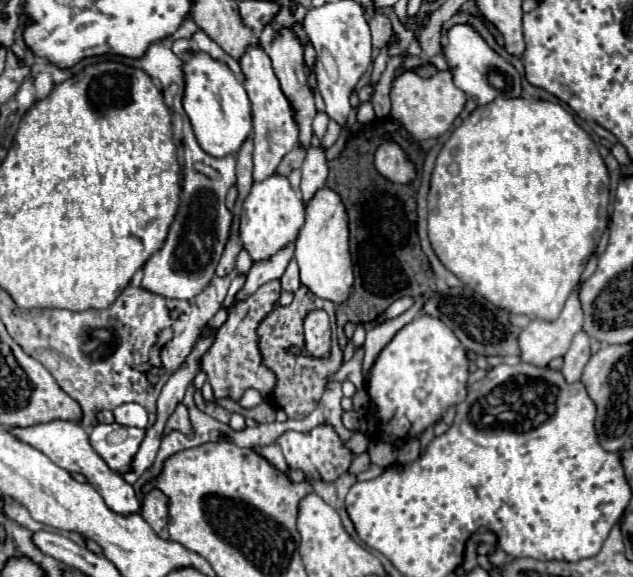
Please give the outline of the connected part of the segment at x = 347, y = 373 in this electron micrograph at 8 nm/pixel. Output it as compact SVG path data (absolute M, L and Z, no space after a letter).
M358 349L356 353L354 353L354 357L348 361L348 363L344 363L336 373L332 373L332 375L328 375L328 381L352 381L354 385L356 385L356 389L364 389L364 377L362 377L362 355L364 355L364 351L362 349Z

